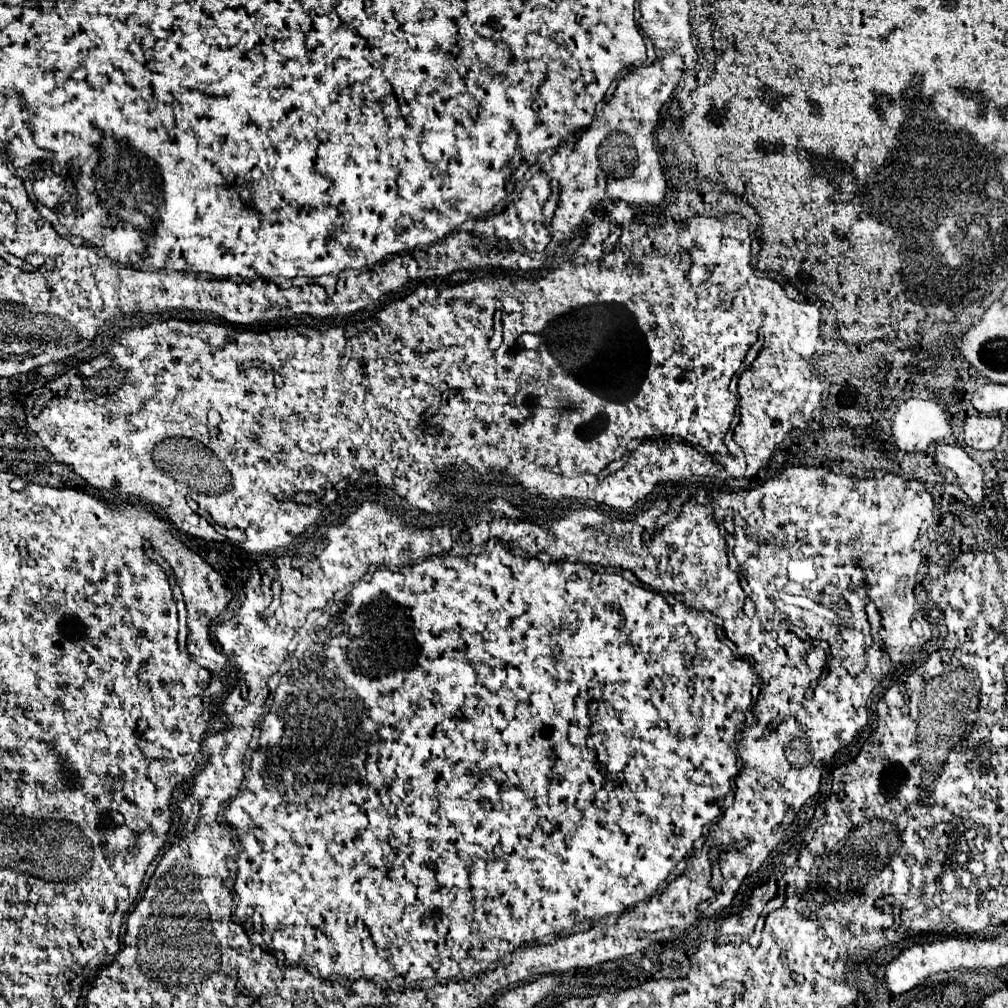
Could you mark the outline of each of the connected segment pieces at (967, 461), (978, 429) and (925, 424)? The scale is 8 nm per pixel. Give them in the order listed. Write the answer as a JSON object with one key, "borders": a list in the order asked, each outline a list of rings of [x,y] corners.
{"borders":[[[[937,444],[935,446],[935,458],[949,470],[957,474],[959,486],[965,490],[965,494],[975,502],[981,504],[983,500],[983,486],[981,486],[981,476],[983,470],[981,466],[971,460],[963,448],[951,446],[951,444]]],[[[971,416],[963,424],[965,446],[971,450],[991,450],[999,444],[1003,422],[997,416]]],[[[905,400],[893,418],[893,442],[903,452],[921,452],[951,436],[947,408],[933,400]]]]}

